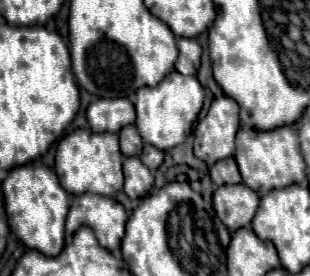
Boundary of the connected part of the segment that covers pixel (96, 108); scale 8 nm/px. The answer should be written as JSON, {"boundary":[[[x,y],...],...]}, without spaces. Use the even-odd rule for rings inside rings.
{"boundary":[[[100,98],[88,106],[86,118],[92,130],[118,134],[124,126],[136,120],[136,112],[128,98]]]}

